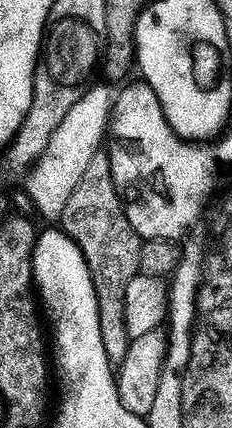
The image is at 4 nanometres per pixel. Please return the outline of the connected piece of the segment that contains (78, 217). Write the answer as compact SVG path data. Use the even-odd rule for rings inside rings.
M95 152L85 171L81 171L81 179L77 179L77 187L73 187L73 193L63 208L61 229L75 241L81 255L87 260L99 304L101 339L108 359L113 365L118 365L125 357L129 342L123 318L125 289L126 284L139 273L141 238L137 231L133 231L129 215L125 215L125 207L113 183L111 164L106 152Z

